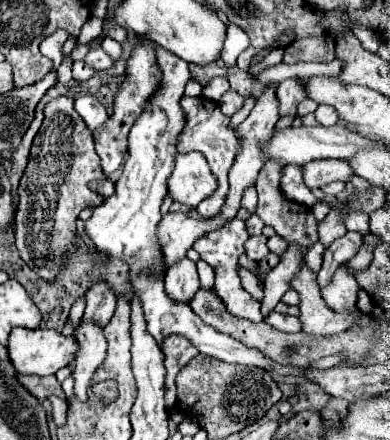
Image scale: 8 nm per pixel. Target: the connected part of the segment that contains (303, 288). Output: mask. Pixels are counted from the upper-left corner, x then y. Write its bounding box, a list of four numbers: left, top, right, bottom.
[292,266,352,336]

